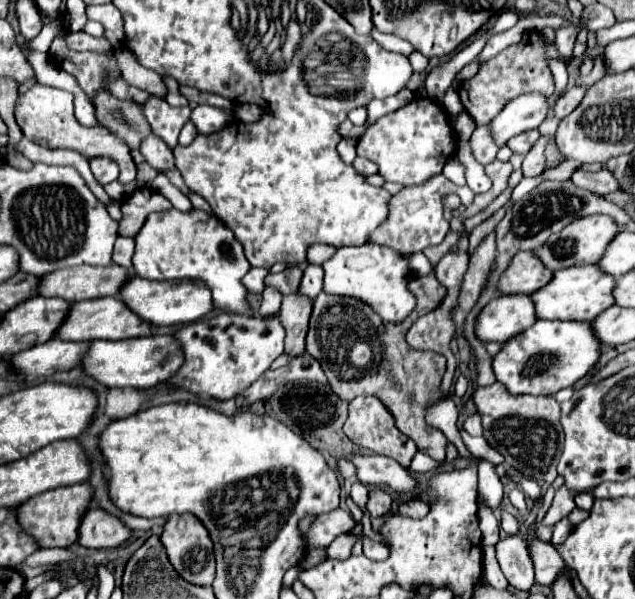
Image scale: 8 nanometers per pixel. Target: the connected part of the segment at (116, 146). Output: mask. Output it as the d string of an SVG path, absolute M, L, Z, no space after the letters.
M36 84L22 98L18 98L16 122L22 128L22 134L28 140L32 140L32 142L40 142L46 148L76 150L76 152L80 152L88 160L90 158L100 158L100 156L110 158L120 168L118 180L122 184L128 184L128 182L136 180L136 164L134 164L134 160L130 156L130 148L126 144L122 144L122 140L118 140L116 136L112 136L104 126L86 128L86 126L78 124L76 118L74 118L74 96L70 92L66 92L66 90Z

